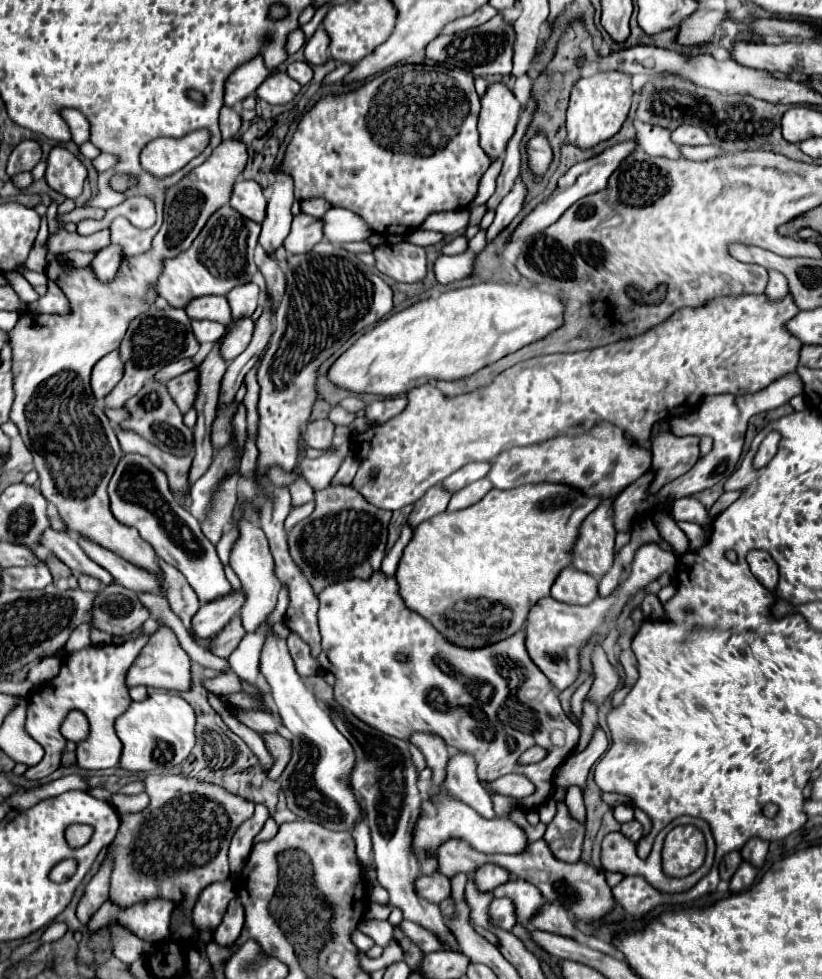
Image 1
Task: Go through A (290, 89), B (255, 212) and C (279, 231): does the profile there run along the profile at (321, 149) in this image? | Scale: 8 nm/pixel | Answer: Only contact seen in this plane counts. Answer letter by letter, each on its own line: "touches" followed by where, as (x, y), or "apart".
A: apart
B: apart
C: touches (289, 178)

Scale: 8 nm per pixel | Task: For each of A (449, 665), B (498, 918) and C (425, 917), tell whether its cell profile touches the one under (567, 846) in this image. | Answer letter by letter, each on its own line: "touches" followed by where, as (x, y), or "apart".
A: touches (555, 813)
B: apart
C: apart

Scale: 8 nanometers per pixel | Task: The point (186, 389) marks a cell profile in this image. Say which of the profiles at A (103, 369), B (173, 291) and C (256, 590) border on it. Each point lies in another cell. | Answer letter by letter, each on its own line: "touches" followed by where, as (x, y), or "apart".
A: apart
B: apart
C: apart

